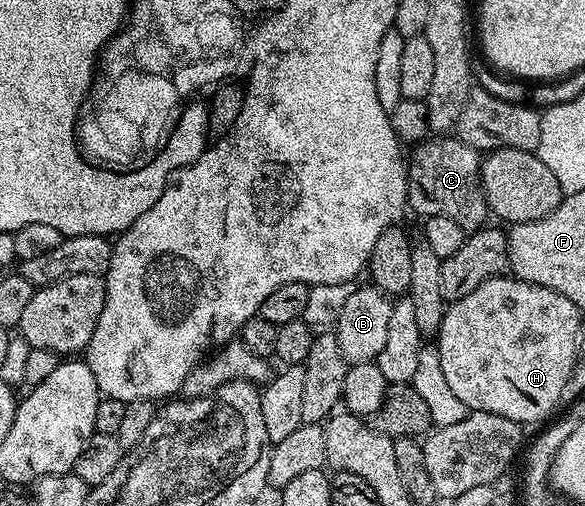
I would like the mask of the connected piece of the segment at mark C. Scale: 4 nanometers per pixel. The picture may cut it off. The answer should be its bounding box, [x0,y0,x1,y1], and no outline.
[407,135,489,231]

